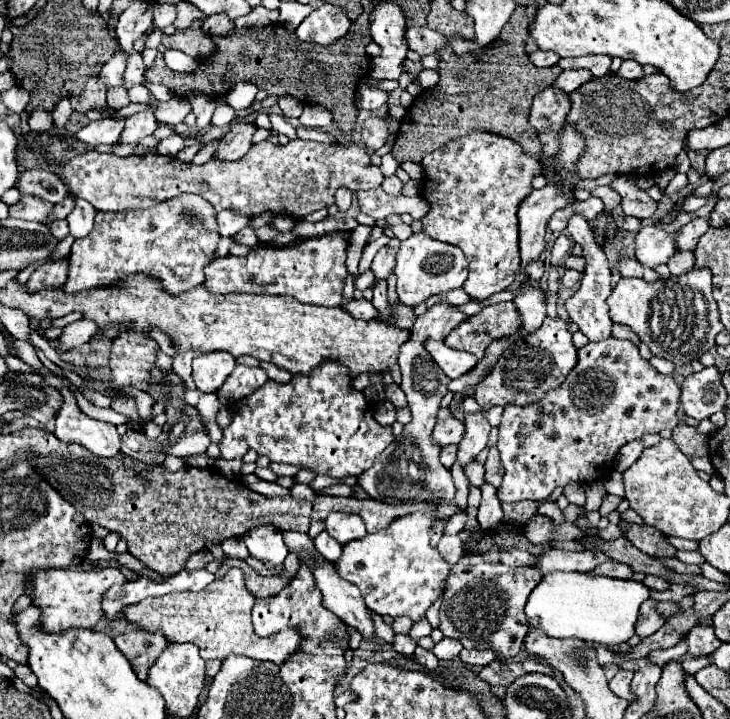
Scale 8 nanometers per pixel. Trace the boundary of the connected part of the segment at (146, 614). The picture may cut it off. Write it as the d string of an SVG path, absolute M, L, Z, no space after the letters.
M231 569L223 579L211 583L199 593L183 591L171 593L163 597L147 597L141 603L125 607L121 617L127 623L133 623L137 629L157 633L161 631L169 643L193 643L199 647L199 655L209 659L225 659L231 653L251 657L257 661L283 663L287 655L293 655L299 647L299 633L285 629L271 637L259 637L251 627L251 607L255 605L255 597L245 589L243 573L239 569Z

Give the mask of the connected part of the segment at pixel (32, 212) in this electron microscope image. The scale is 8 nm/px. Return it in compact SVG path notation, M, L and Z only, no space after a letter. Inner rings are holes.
M23 195L21 201L13 207L9 207L9 215L13 219L25 219L25 221L47 221L53 205L43 203L43 199L35 199L31 195Z

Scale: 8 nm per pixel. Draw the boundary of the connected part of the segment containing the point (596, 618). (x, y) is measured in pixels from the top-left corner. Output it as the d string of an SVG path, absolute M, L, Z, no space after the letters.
M551 573L529 595L525 615L531 627L543 629L551 637L577 637L587 643L621 645L633 637L639 605L649 599L649 589L633 579L593 577L589 573Z

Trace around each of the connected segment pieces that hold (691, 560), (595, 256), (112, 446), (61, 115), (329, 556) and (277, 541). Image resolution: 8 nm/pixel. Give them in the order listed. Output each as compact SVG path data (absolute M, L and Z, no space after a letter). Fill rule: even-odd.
M678 550L676 557L677 559L686 564L694 564L698 566L700 566L706 561L705 558L699 552L684 552Z
M573 215L569 225L567 225L567 231L571 235L571 239L581 245L583 249L583 259L585 259L585 271L583 271L583 277L581 277L581 287L579 291L575 291L573 297L567 299L565 307L567 307L567 313L571 317L573 323L577 323L579 331L583 335L587 335L589 341L603 341L603 339L609 339L611 337L611 319L609 319L609 307L607 307L607 297L611 295L611 271L609 271L609 261L603 253L603 247L595 243L595 237L593 237L593 229L589 227L589 223L581 217L581 215Z
M51 371L43 373L47 383L55 383L55 387L61 391L65 403L57 415L55 421L55 437L63 443L79 443L85 449L89 449L93 455L99 457L115 457L121 449L121 437L115 429L115 425L97 421L87 417L79 407L75 397L67 387L63 387L61 379L55 377Z
M61 99L59 103L57 103L57 107L55 107L55 111L53 111L53 121L55 127L61 129L63 125L67 123L67 119L69 119L69 115L73 113L73 109L71 109L71 103L69 103L69 99Z
M325 531L319 533L319 537L315 539L315 547L331 563L335 563L339 559L339 555L341 555L341 545L339 543L325 543Z
M255 527L255 531L245 535L245 543L251 557L267 563L273 569L277 569L289 553L281 531L275 531L275 527Z

